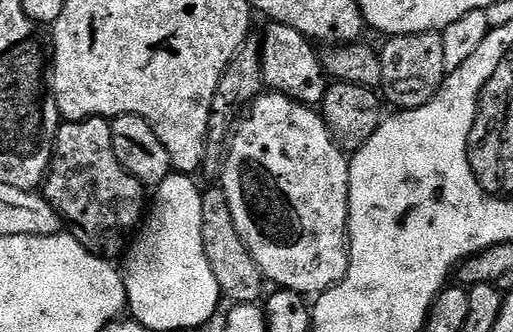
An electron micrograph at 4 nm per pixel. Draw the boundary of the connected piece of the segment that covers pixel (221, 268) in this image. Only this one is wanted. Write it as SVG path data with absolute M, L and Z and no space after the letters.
M220 188L206 189L201 199L203 200L203 252L207 252L207 264L211 264L211 272L215 272L215 280L222 295L233 304L256 303L262 297L261 289L266 289L267 283L265 277L261 275L259 264L255 264L251 252L247 252L239 232L235 232L235 220L231 220L231 208L227 208L225 194Z

